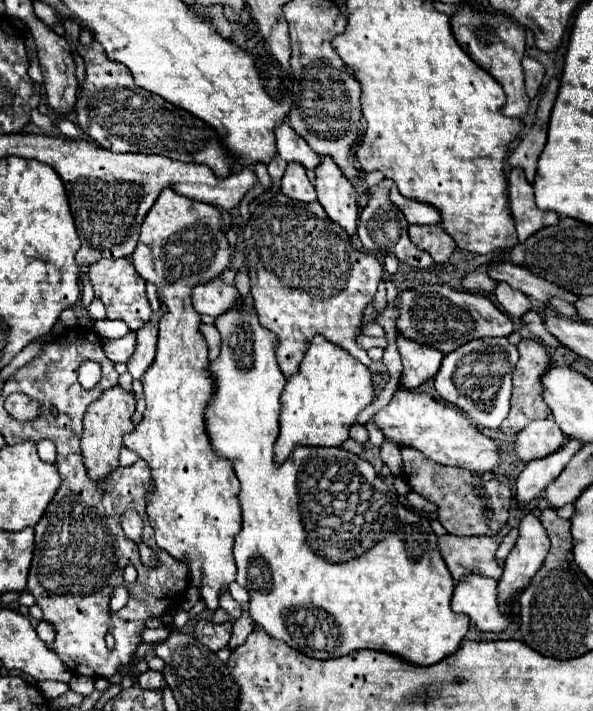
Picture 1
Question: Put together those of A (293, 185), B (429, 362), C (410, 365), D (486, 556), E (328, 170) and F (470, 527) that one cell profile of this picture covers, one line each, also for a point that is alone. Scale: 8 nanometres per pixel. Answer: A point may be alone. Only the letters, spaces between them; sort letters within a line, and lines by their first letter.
A
B C
D
E
F

